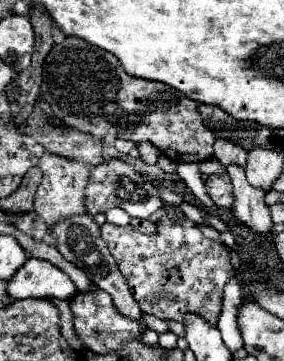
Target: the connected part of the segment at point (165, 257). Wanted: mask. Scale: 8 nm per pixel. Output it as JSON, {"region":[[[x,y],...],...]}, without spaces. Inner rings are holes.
{"region":[[[163,214],[157,220],[155,234],[141,234],[133,226],[105,222],[101,226],[101,238],[107,242],[111,256],[127,278],[129,288],[145,314],[177,322],[183,322],[187,314],[197,314],[211,326],[217,326],[223,288],[235,274],[225,244],[205,238],[199,226],[187,216],[177,220],[171,214]],[[171,270],[177,270],[177,274],[171,274]]]}

